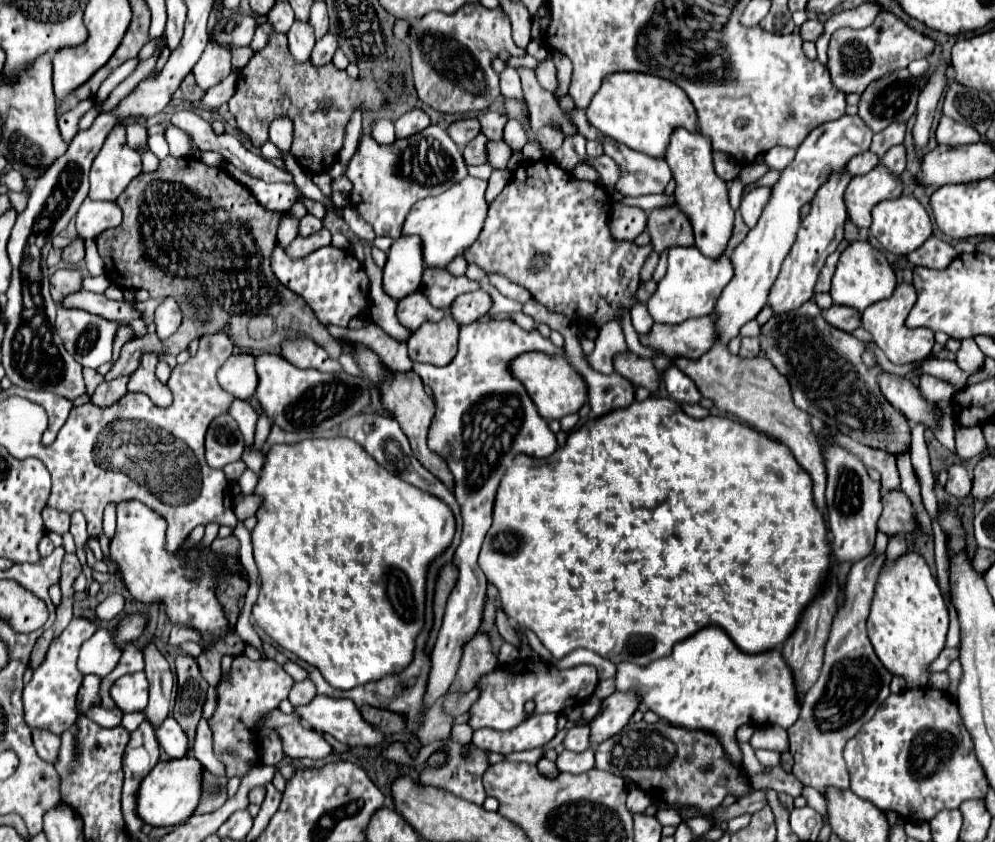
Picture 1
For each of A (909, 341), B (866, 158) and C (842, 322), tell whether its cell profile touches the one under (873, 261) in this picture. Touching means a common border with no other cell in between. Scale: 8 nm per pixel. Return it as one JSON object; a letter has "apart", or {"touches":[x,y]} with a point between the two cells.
{"A":{"touches":[880,300]},"B":"apart","C":{"touches":[847,306]}}

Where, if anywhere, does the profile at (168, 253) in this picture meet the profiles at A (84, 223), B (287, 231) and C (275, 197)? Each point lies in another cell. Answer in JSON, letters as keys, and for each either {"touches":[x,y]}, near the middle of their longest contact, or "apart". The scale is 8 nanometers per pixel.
{"A":{"touches":[111,228]},"B":{"touches":[277,229]},"C":{"touches":[248,189]}}

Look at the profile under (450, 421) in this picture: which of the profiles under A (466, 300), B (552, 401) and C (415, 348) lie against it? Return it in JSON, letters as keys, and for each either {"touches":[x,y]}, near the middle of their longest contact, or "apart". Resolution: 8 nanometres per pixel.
{"A":{"touches":[469,323]},"B":{"touches":[522,382]},"C":{"touches":[449,361]}}

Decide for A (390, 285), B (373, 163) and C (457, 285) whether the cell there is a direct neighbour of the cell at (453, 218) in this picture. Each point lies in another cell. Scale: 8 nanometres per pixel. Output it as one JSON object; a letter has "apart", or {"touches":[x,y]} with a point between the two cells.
{"A":{"touches":[421,246]},"B":{"touches":[428,196]},"C":{"touches":[435,267]}}

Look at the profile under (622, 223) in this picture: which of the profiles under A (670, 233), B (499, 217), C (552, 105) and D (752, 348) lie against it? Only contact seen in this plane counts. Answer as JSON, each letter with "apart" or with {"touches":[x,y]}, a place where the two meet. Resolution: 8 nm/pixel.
{"A":{"touches":[646,221]},"B":{"touches":[609,228]},"C":"apart","D":"apart"}

